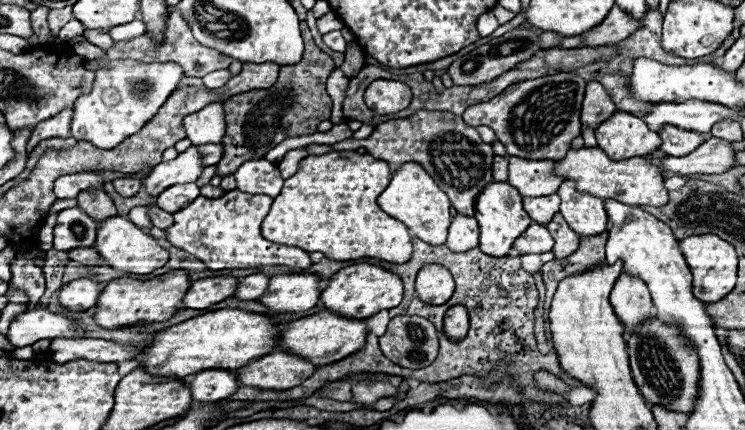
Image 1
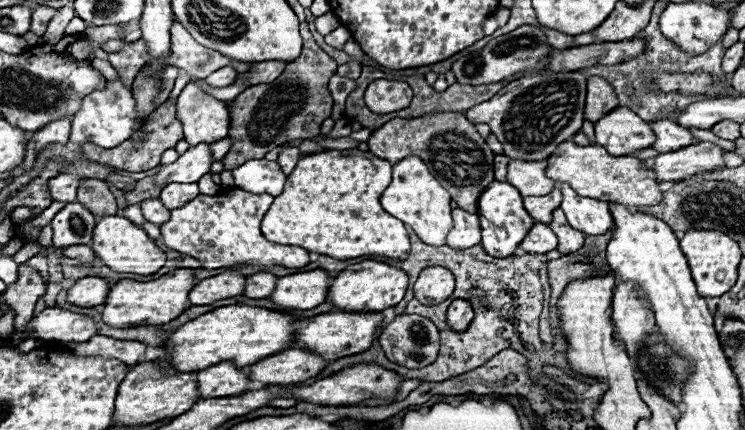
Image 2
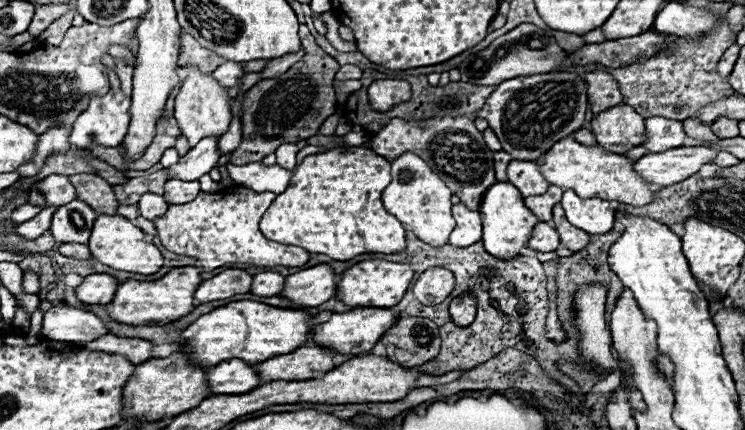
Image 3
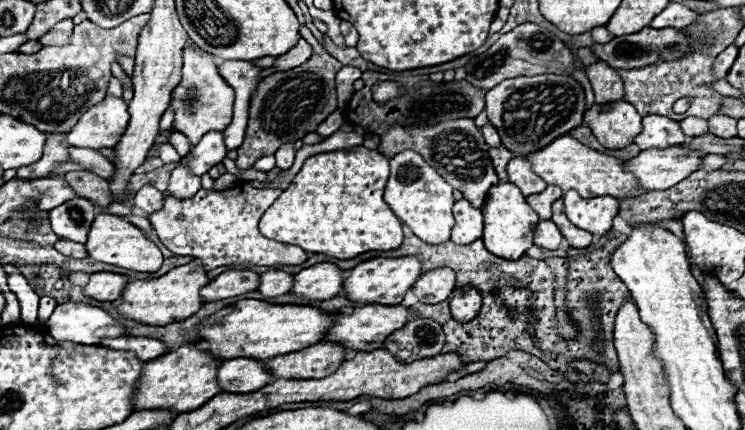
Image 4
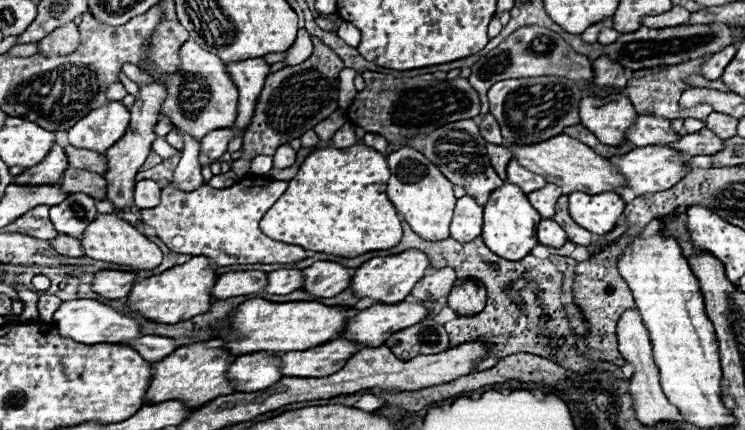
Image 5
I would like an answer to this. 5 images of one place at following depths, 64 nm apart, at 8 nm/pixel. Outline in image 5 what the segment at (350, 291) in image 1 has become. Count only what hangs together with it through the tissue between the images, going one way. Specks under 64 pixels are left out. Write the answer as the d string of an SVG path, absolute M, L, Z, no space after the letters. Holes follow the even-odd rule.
M406 250L402 254L396 256L382 256L382 258L372 258L368 262L364 262L360 268L356 268L356 274L352 278L350 288L354 290L356 296L360 298L374 298L378 302L388 302L388 304L398 304L402 302L416 286L418 280L422 280L426 276L430 268L430 258L420 252L420 250Z

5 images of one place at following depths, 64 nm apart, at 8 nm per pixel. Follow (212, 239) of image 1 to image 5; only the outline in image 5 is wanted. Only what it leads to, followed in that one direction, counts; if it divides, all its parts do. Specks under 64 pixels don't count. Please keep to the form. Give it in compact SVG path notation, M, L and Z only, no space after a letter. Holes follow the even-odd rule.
M240 178L228 188L212 188L202 184L192 192L184 192L174 184L162 188L162 200L156 208L142 208L140 218L154 228L156 236L178 254L208 256L214 266L230 264L286 264L306 258L306 250L296 244L282 244L270 240L258 228L266 210L284 194L288 184L284 180L256 180Z

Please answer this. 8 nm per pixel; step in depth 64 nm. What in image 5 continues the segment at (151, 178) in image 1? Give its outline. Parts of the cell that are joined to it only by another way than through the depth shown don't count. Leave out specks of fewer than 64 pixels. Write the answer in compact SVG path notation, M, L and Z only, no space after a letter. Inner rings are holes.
M220 128L220 130L210 132L208 136L204 136L202 138L202 150L200 150L200 164L206 166L206 164L216 162L226 152L228 142L236 136L244 136L244 132L246 132L246 128L242 128L242 130Z

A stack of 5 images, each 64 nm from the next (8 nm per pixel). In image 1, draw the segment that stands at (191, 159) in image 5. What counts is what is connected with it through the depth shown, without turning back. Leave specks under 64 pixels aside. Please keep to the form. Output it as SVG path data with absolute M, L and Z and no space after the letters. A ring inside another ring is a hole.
M174 184L158 194L156 204L168 212L178 212L184 204L190 204L196 196L200 196L200 188L196 184Z

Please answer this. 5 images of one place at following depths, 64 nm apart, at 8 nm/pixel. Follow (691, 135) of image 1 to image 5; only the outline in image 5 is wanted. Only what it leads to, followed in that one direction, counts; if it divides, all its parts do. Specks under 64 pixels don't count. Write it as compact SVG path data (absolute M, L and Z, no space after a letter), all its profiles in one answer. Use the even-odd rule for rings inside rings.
M638 116L632 128L626 132L626 140L636 146L652 146L652 144L670 144L680 138L680 134L672 132L670 120L654 118L654 116Z

